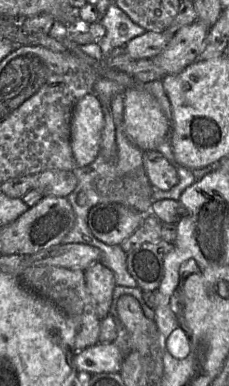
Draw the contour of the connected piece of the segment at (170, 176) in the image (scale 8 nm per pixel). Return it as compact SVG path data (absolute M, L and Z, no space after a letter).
M158 150L143 152L143 164L153 187L168 191L178 183L177 170Z

